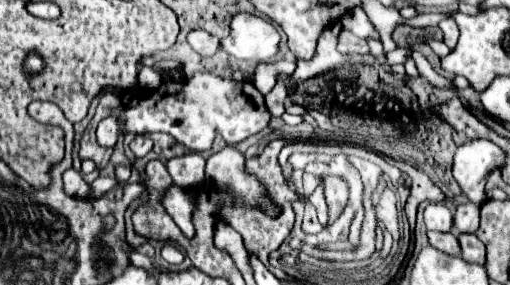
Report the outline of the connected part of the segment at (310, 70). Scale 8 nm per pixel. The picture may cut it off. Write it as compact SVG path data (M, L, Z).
M340 22L330 24L318 38L316 54L310 61L297 61L296 70L290 79L309 79L322 72L342 68L346 64L376 64L372 54L342 54L337 50L338 35L342 29Z

